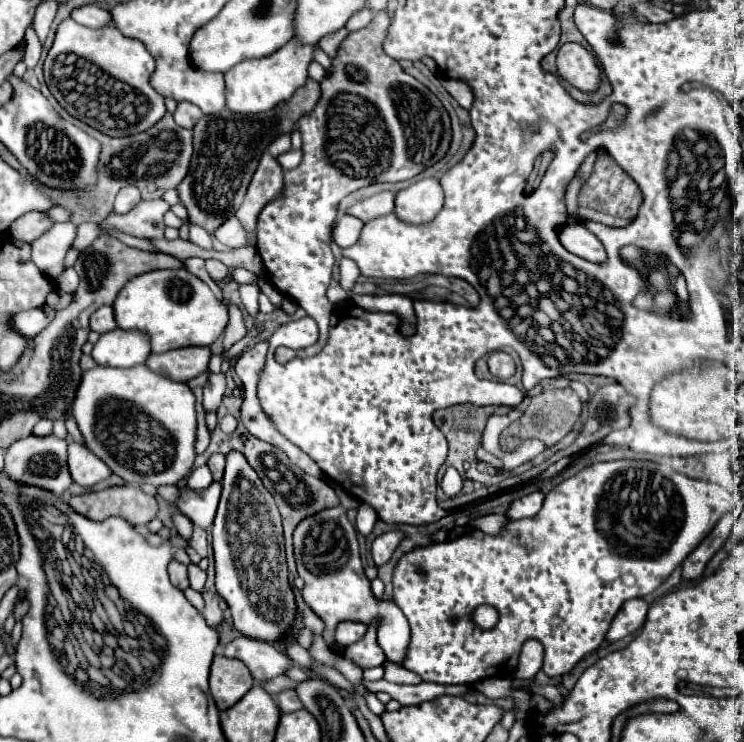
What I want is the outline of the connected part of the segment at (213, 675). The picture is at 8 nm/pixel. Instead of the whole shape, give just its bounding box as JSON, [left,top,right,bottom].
[210,654,254,710]

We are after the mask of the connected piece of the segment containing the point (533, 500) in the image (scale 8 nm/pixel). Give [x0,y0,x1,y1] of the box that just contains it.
[506,492,544,520]

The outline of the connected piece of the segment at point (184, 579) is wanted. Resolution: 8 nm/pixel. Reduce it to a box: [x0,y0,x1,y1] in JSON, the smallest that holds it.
[168,560,188,590]

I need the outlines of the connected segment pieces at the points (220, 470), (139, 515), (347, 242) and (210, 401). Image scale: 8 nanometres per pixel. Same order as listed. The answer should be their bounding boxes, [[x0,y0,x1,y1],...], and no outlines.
[[208,454,224,480],[68,486,158,526],[332,216,364,248],[204,374,226,412]]

